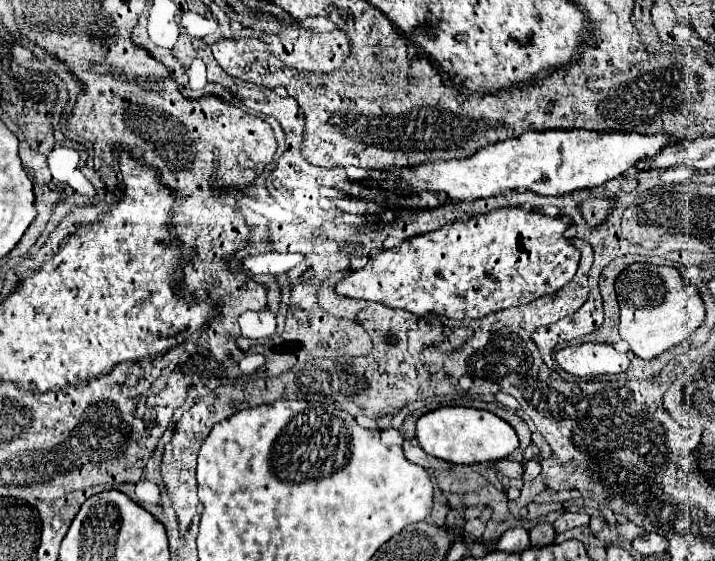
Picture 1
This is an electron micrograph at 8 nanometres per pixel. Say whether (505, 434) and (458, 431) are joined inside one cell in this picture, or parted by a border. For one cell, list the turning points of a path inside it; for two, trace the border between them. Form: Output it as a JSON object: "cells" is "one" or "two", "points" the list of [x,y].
{"cells":"one","points":[[481,432]]}

